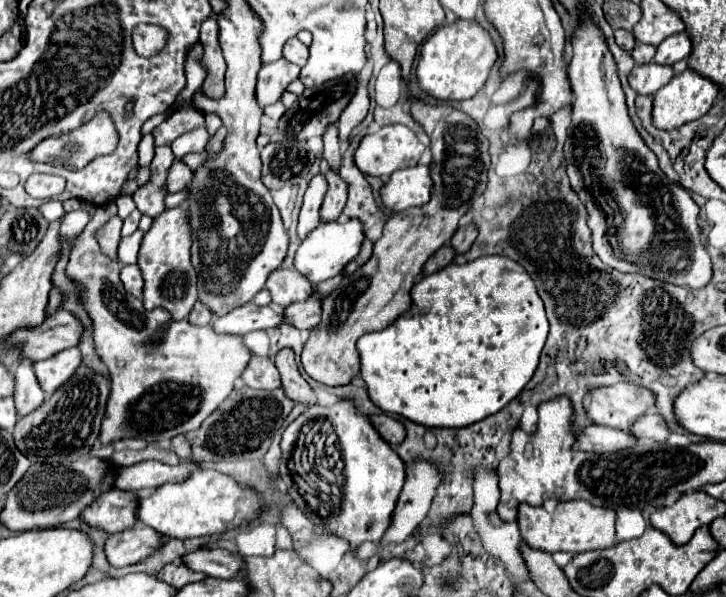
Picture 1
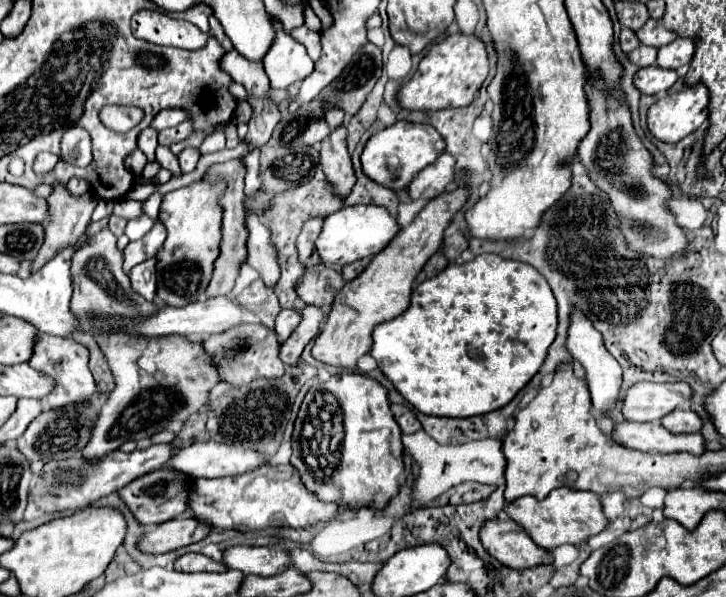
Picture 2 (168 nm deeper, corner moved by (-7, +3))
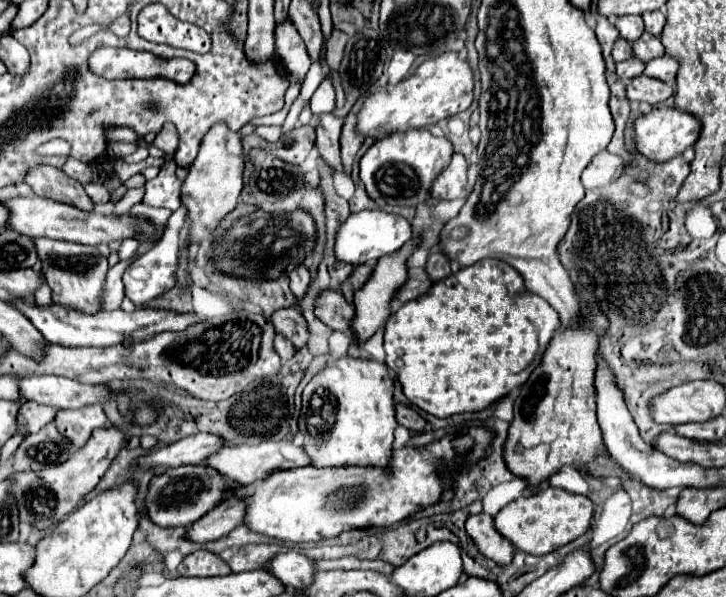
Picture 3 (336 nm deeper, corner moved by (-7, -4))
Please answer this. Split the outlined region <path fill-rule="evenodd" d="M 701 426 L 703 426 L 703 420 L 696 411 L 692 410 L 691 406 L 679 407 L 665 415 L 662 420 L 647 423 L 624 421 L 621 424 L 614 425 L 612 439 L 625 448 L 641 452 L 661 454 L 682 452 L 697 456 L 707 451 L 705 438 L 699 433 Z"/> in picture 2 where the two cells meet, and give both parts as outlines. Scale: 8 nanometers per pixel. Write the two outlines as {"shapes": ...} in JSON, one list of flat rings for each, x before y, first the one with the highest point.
{"shapes":[[[691,406,679,407,665,415,660,421,665,429,674,432,674,434,699,433,703,426,701,416,693,411]],[[660,420,638,423,624,421,614,425,612,439,625,448,647,453,689,453,695,456,707,451,700,433,674,434,662,426]]]}

